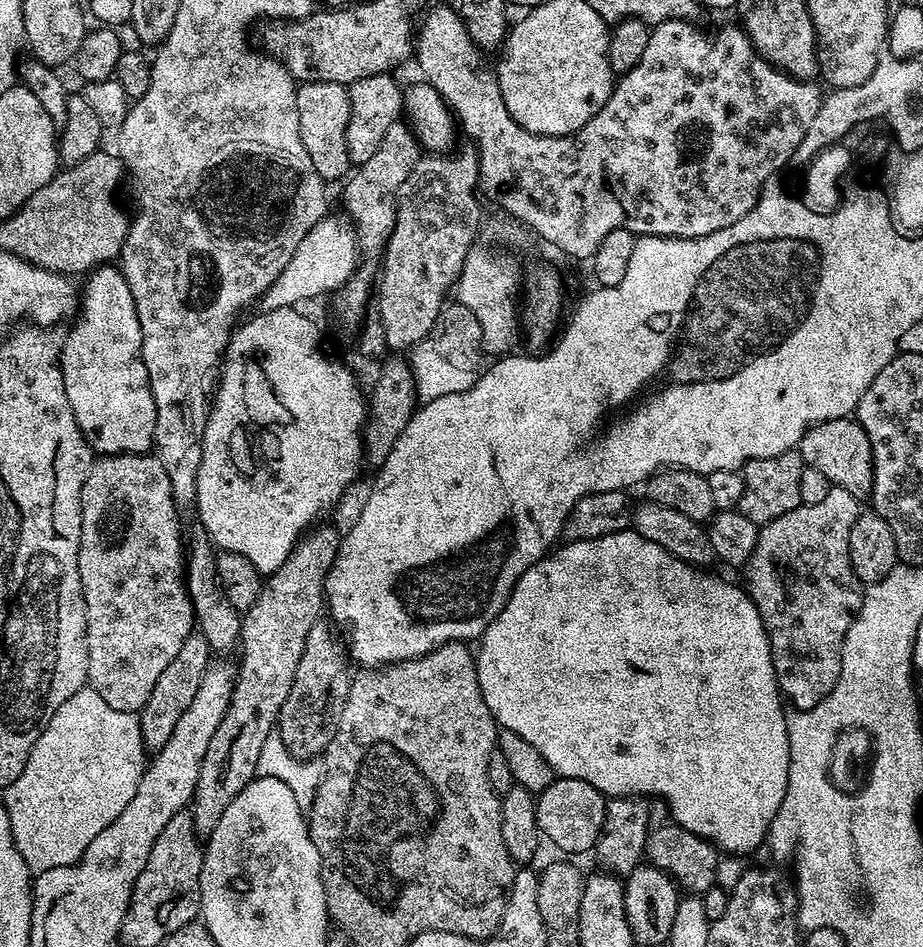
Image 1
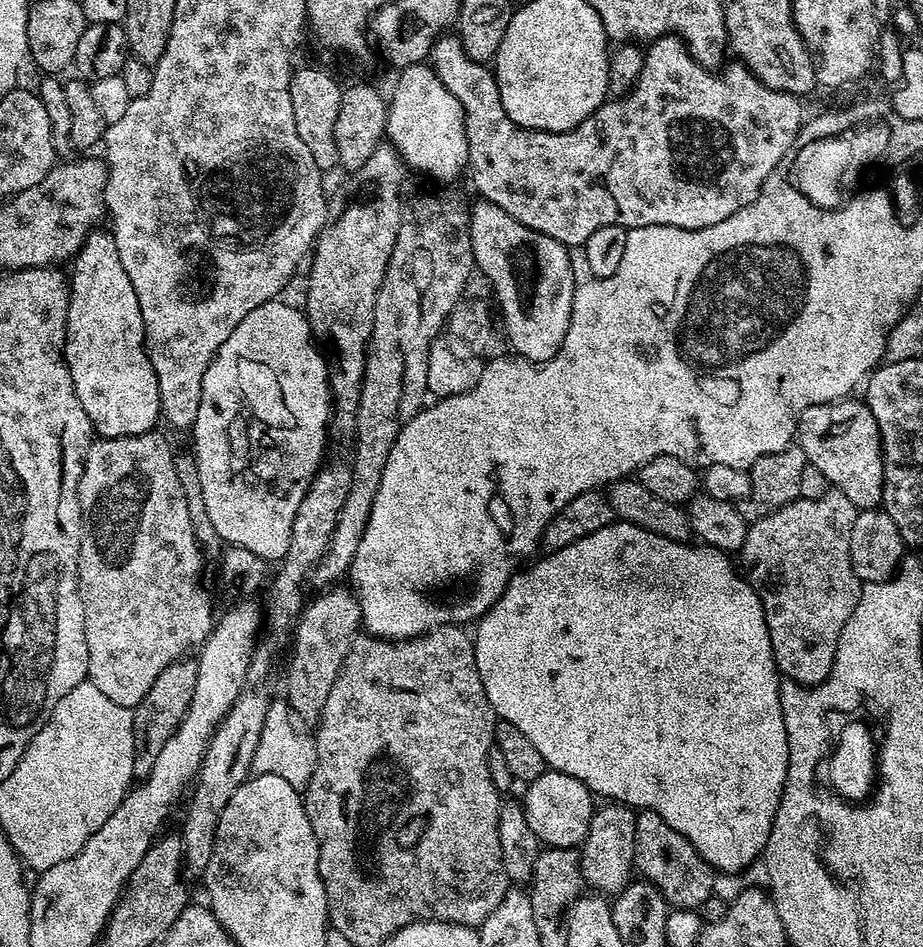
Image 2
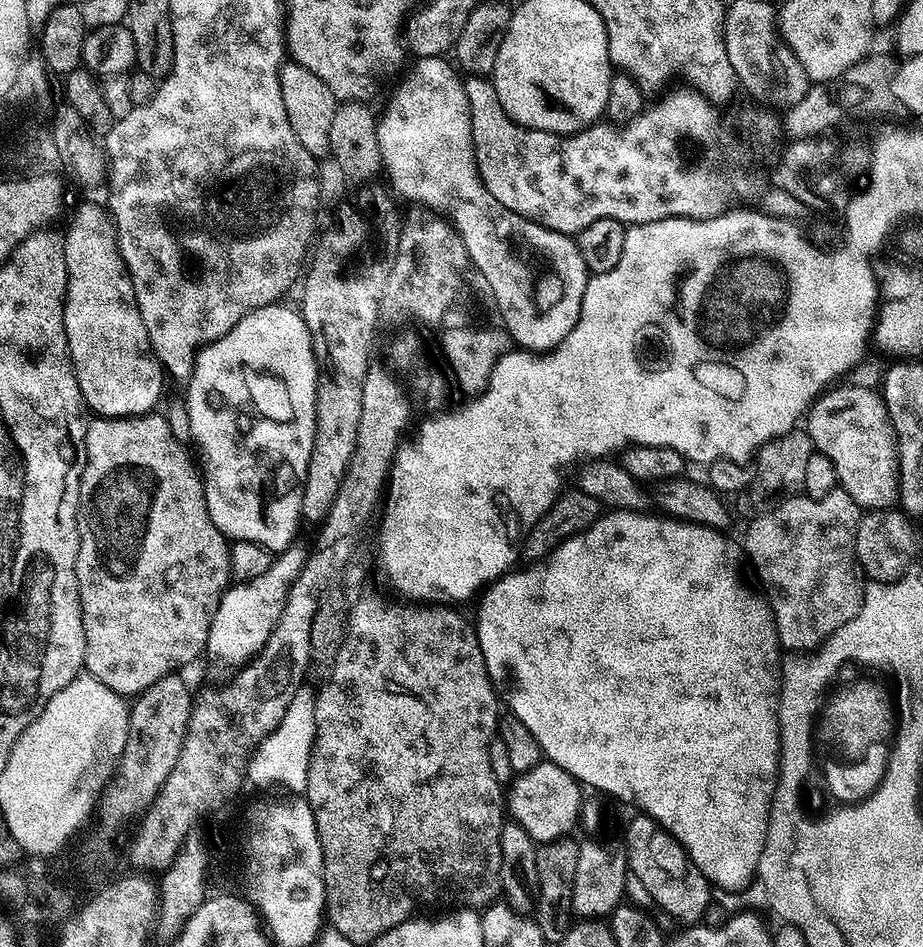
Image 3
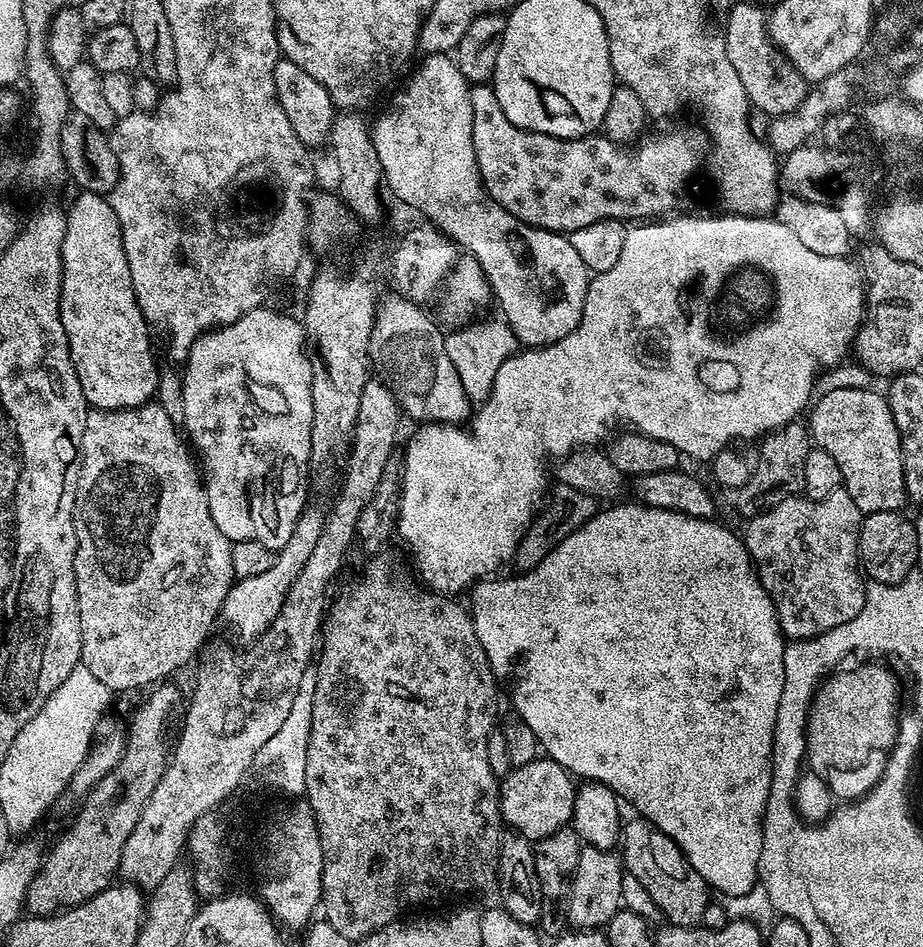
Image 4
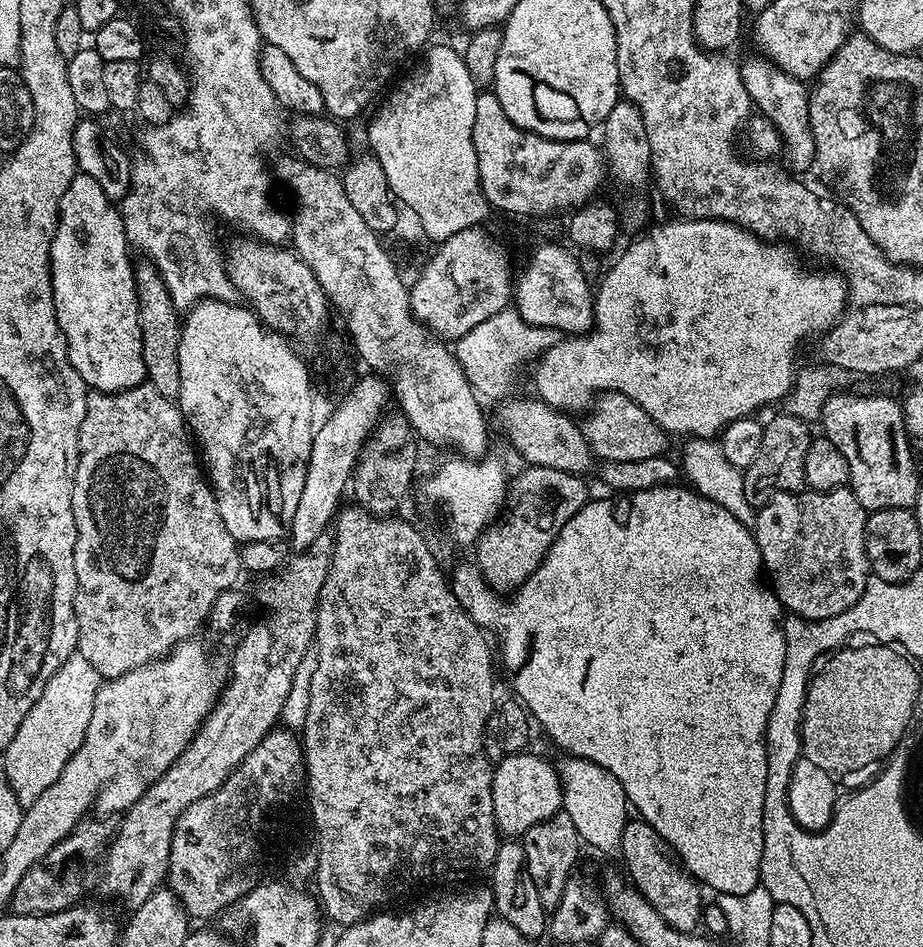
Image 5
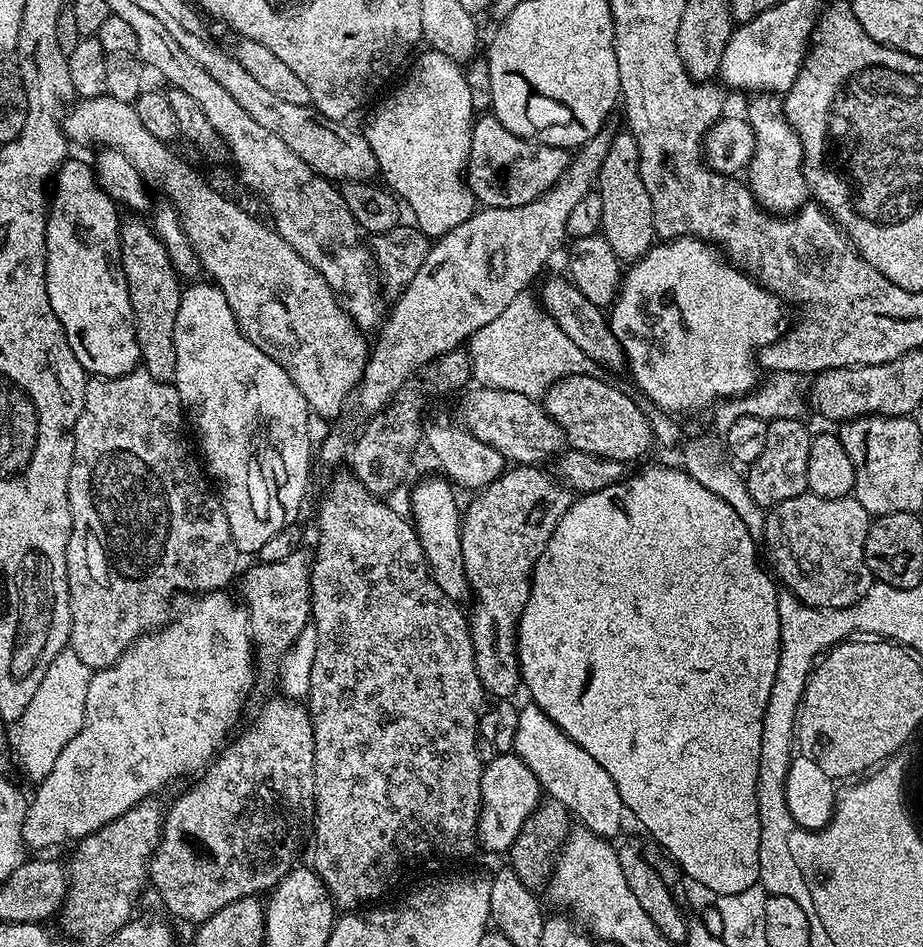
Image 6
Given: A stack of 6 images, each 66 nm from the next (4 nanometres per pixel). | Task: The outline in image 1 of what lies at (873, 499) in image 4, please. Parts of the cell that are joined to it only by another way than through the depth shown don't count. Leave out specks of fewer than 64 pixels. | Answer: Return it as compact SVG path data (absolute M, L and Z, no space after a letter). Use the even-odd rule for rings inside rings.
M843 416L837 420L822 420L805 432L798 445L805 465L822 470L832 485L857 494L872 491L872 447L870 438L859 420Z

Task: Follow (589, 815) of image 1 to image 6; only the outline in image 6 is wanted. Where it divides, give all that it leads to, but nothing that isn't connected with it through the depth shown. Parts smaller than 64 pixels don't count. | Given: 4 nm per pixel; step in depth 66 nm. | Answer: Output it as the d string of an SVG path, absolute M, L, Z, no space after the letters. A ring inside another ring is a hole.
M498 754L493 761L484 764L480 779L480 817L476 823L479 843L492 852L507 853L518 838L526 818L542 799L542 789L538 778L531 772L526 762L515 754Z

